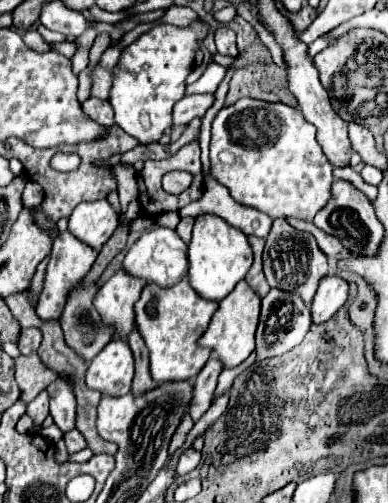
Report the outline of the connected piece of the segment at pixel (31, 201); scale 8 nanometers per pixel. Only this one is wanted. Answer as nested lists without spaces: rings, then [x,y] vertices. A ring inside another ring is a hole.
[[[28,181],[22,193],[23,205],[34,207],[42,202],[44,195],[41,186],[35,181]]]

